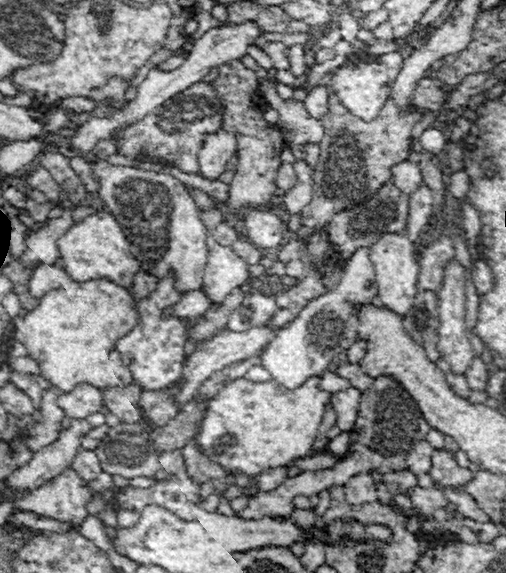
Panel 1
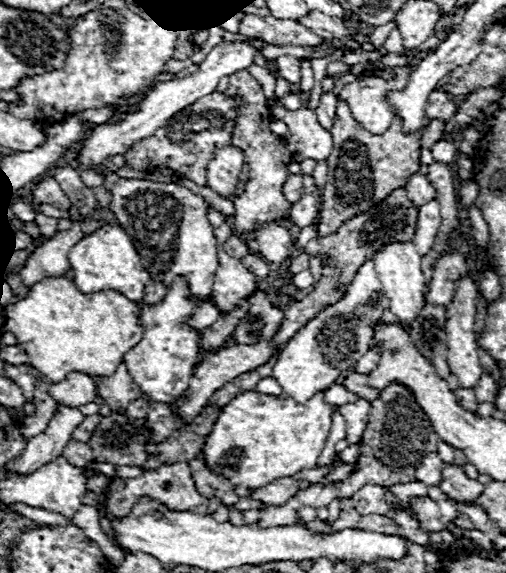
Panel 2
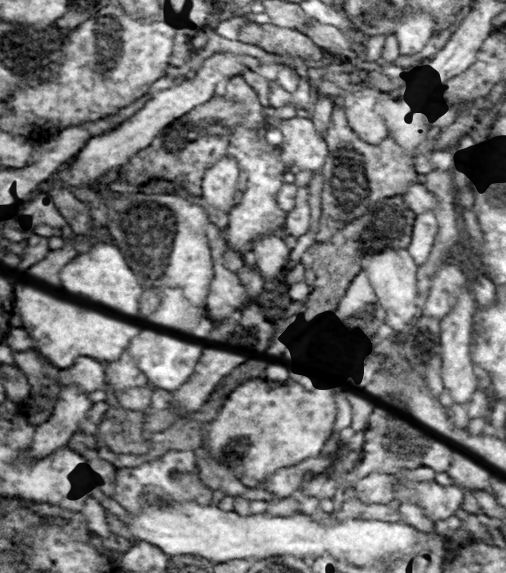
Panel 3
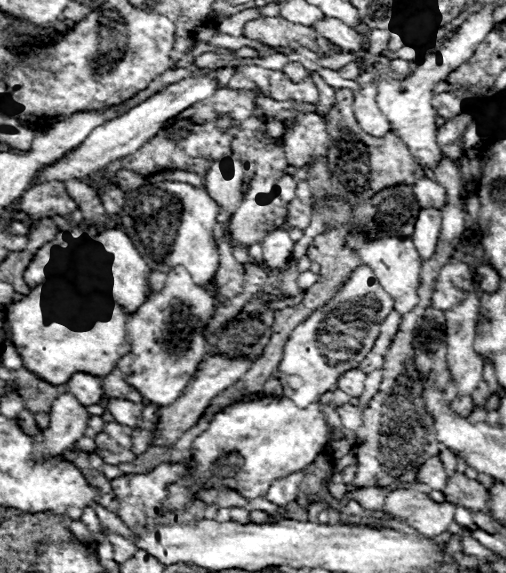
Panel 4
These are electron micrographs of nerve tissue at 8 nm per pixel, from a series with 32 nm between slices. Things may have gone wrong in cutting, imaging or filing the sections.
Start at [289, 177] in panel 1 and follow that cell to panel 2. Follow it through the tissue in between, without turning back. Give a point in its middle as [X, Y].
[293, 189]

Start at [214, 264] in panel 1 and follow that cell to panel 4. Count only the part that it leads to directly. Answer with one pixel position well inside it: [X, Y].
[229, 277]

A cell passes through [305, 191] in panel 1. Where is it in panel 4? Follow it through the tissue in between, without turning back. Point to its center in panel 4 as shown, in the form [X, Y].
[299, 210]

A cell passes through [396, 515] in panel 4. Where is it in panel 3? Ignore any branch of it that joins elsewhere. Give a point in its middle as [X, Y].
[440, 503]

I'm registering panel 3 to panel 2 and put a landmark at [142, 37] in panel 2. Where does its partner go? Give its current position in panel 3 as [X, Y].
[139, 44]

